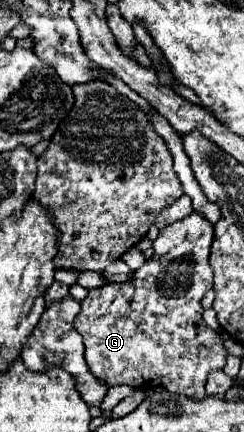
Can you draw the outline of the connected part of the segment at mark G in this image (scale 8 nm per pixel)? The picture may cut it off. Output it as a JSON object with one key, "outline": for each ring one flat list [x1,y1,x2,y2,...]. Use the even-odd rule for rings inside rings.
{"outline":[[191,213,161,231,153,243,155,257,135,271,133,283,109,283,89,291,87,299,81,301,81,313,75,319,75,329,83,337,85,359,95,377,105,381,109,387,131,385,141,389,149,385,163,385,171,393,203,399,207,375,215,369,223,369,227,357,219,333,205,325,201,307,205,291,213,287,213,271,209,265,213,235,213,223,201,213]]}

